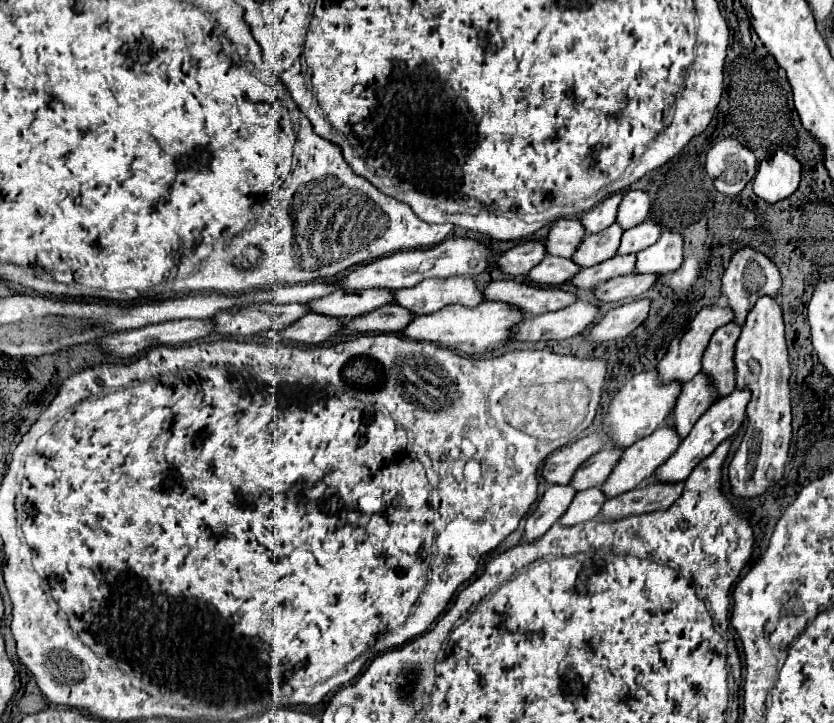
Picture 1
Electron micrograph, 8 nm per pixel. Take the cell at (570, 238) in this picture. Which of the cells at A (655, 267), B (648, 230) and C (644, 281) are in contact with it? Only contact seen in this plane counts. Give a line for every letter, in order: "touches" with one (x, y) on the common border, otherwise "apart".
A: apart
B: apart
C: apart

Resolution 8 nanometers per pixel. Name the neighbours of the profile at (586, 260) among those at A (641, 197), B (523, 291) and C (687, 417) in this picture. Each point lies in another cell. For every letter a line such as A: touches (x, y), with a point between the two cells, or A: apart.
A: touches (619, 226)
B: apart
C: apart

